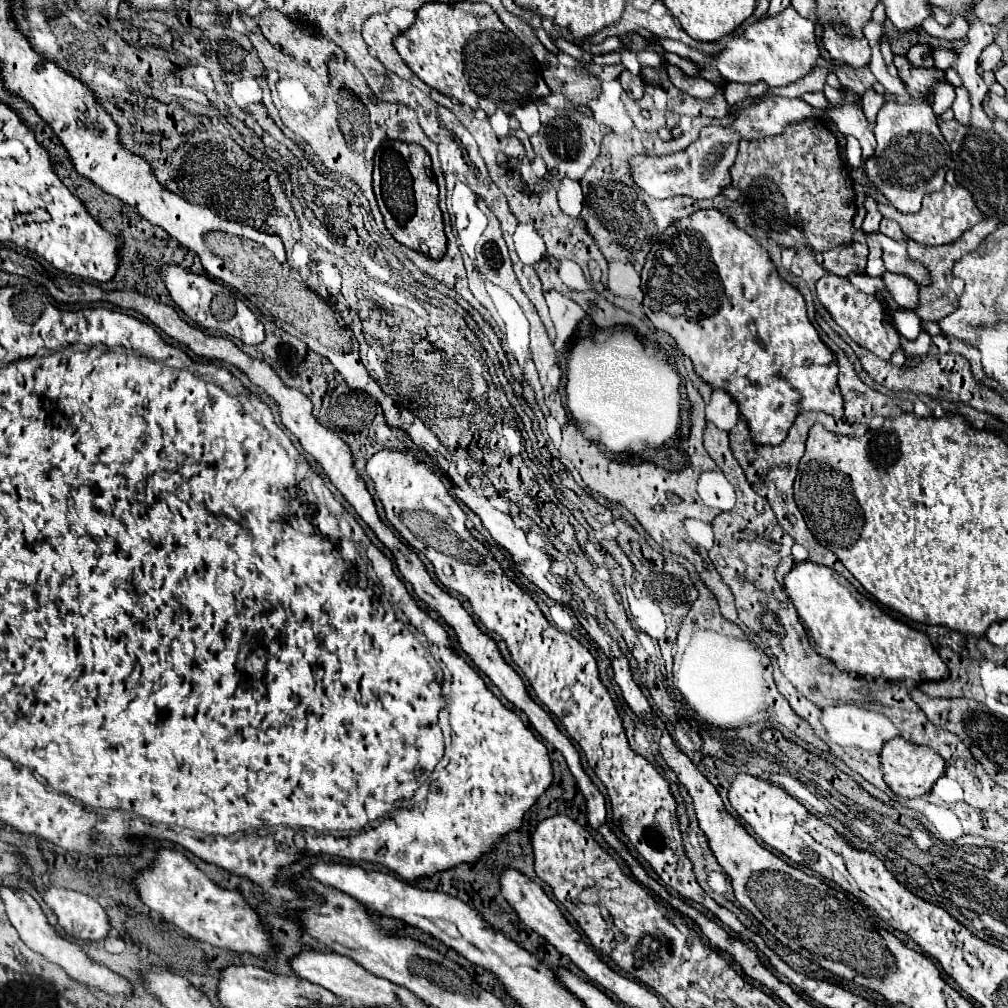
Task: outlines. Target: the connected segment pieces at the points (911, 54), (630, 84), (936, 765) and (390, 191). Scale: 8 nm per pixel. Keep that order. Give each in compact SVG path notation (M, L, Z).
M914 45L908 51L908 61L916 67L934 67L934 57L932 57L932 47L930 45Z
M624 71L618 79L620 79L624 91L626 91L628 95L632 95L634 99L640 99L640 97L644 95L644 81L642 81L640 75L632 75L630 71Z
M894 737L890 739L882 753L880 753L880 761L882 761L882 771L884 771L884 781L886 785L896 793L896 795L902 795L902 797L920 797L924 793L928 793L936 779L944 773L944 767L946 767L946 761L934 753L930 747L924 747L924 745L914 745L902 737Z
M386 139L374 157L374 193L384 215L384 223L394 239L416 251L424 251L432 259L440 259L446 251L446 235L442 213L438 207L438 185L432 163L422 145L400 139Z

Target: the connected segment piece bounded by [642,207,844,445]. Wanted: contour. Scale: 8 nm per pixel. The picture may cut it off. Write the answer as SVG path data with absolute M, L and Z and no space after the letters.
M714 207L700 209L700 211L696 211L696 213L692 213L684 219L674 221L670 227L666 227L664 233L658 237L658 241L652 245L652 249L646 255L646 263L642 267L642 291L644 291L644 301L642 301L644 313L652 321L652 325L660 331L666 331L668 335L672 335L676 339L678 349L686 357L692 359L694 371L704 381L708 381L714 389L724 389L732 395L732 399L740 407L740 413L748 419L748 427L750 427L752 437L758 445L778 445L788 435L788 429L794 423L796 415L800 415L802 411L824 411L824 413L832 415L834 419L840 419L840 415L844 415L844 399L842 399L842 393L838 389L838 361L836 361L836 355L824 345L824 341L818 337L814 325L808 321L804 297L788 281L780 279L780 275L778 275L774 263L770 261L766 249L754 237L750 237L746 231L738 229L736 223L726 213L722 213Z

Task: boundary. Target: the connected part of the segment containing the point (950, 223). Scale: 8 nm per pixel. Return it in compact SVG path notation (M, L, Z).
M944 185L940 191L928 193L922 199L922 209L915 214L901 214L892 205L878 203L879 211L887 218L898 223L902 231L912 237L914 241L928 243L928 245L940 245L940 243L952 243L964 233L968 227L974 227L978 221L984 219L982 211L976 207L970 191L962 185Z

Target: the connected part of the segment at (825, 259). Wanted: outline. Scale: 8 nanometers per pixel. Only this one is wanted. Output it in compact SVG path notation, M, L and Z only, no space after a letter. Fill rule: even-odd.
M862 229L854 231L850 245L834 247L830 251L816 255L818 263L826 271L830 271L832 275L842 275L842 277L848 277L850 273L858 273L858 275L864 273L866 257L868 257L868 247L866 247L866 235Z

